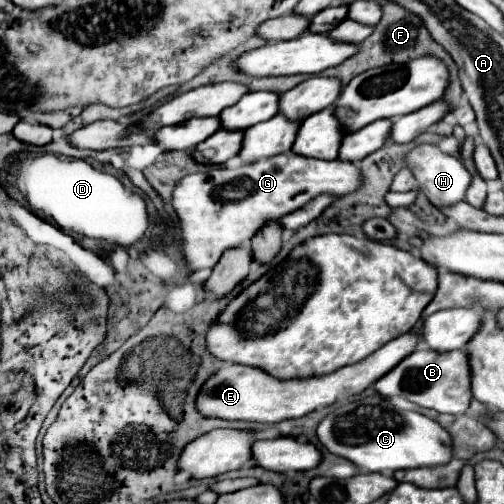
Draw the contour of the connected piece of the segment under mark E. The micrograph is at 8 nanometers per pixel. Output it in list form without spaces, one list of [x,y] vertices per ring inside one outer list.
[[[407,332],[391,342],[387,342],[383,348],[373,352],[369,358],[343,366],[335,372],[323,374],[323,376],[309,376],[309,378],[289,378],[279,380],[271,376],[269,372],[255,368],[255,366],[243,366],[243,364],[225,364],[219,374],[213,374],[199,392],[197,406],[201,414],[209,414],[213,418],[223,420],[249,420],[249,422],[281,422],[287,418],[301,418],[317,408],[331,406],[337,402],[343,394],[361,394],[365,388],[375,384],[379,378],[383,378],[387,372],[391,372],[401,360],[405,360],[409,354],[417,350],[421,342],[419,332]]]

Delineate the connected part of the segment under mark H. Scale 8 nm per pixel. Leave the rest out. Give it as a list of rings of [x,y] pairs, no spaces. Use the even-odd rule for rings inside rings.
[[[421,144],[421,146],[413,148],[407,154],[405,166],[409,166],[413,170],[413,174],[417,178],[417,186],[429,198],[429,202],[433,206],[439,206],[439,208],[447,208],[447,206],[453,206],[457,202],[463,202],[465,192],[473,182],[471,172],[457,158],[451,158],[449,154],[441,152],[437,146],[431,146],[431,144]]]

